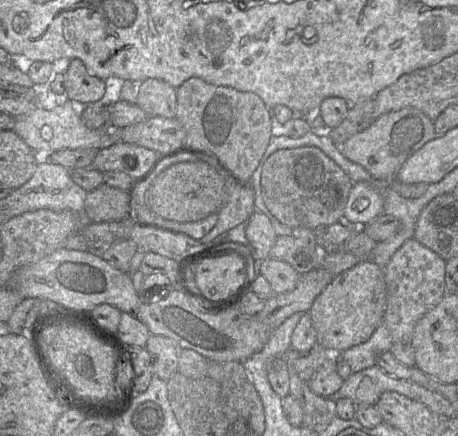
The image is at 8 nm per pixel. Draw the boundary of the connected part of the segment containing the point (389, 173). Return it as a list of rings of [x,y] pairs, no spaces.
[[[406,107],[381,115],[367,129],[353,135],[337,148],[347,159],[362,166],[375,180],[388,182],[404,198],[415,199],[427,191],[429,184],[406,184],[398,181],[396,176],[404,162],[435,137],[434,122],[421,111]]]

